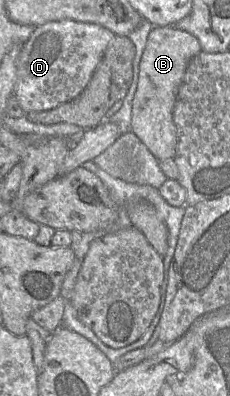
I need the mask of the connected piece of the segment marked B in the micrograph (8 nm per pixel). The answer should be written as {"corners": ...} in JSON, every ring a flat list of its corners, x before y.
{"corners":[[175,26,153,27,148,35,133,99,131,132,158,161,173,159,176,154,177,132,173,121,176,95,189,62,201,51,201,45,194,35]]}

